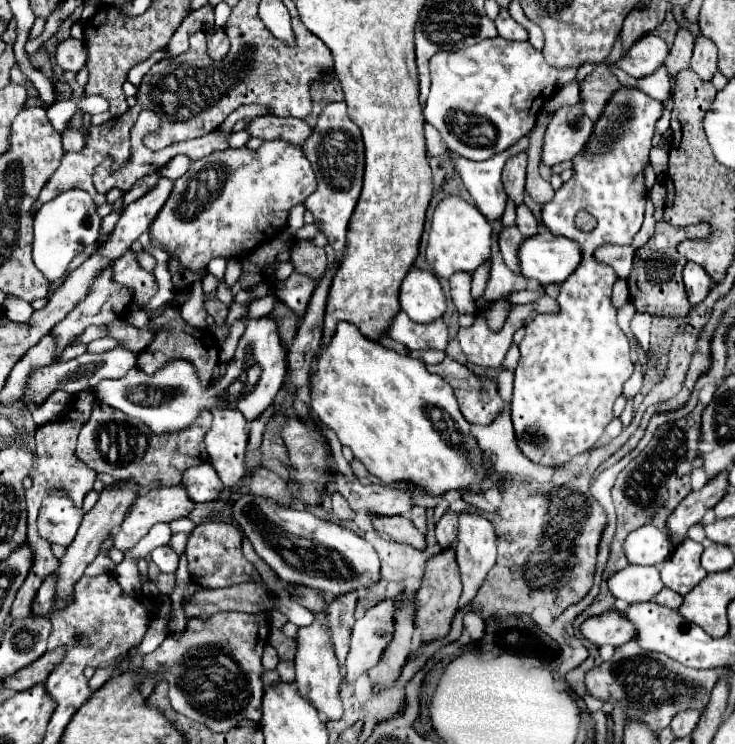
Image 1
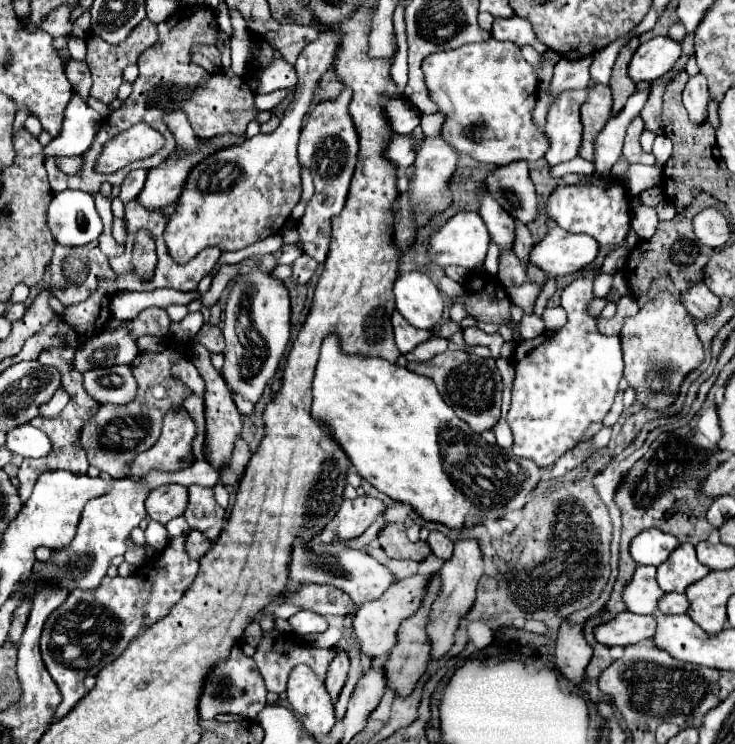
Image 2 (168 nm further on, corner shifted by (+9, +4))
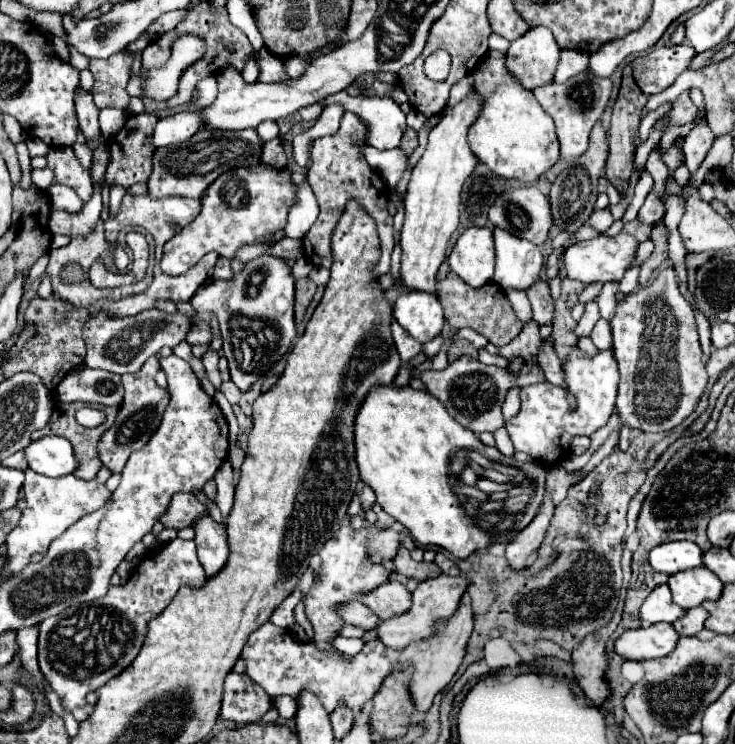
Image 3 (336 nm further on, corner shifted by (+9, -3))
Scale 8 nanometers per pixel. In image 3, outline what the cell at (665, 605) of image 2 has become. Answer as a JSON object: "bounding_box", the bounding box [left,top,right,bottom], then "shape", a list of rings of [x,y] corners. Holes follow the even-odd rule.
{"bounding_box":[673,608,709,636],"shape":[[[691,608],[687,610],[687,614],[683,618],[679,618],[673,626],[681,636],[697,636],[697,632],[701,632],[705,626],[705,620],[709,618],[705,608]]]}

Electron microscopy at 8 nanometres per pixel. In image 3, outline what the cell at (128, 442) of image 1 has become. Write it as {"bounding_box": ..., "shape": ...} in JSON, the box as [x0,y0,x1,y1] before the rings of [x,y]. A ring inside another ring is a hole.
{"bounding_box":[99,356,169,472],"shape":[[[157,356],[149,358],[143,368],[137,374],[125,374],[123,388],[125,388],[125,400],[119,410],[119,416],[115,424],[103,434],[99,442],[99,456],[103,460],[103,466],[107,466],[113,472],[121,472],[125,468],[125,462],[129,460],[131,452],[145,446],[145,442],[151,438],[151,434],[157,430],[161,416],[169,404],[169,392],[165,388],[159,388],[155,382],[155,374],[159,370]]]}

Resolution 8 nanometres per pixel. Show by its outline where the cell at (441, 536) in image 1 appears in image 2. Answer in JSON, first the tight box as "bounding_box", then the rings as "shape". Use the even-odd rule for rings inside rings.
{"bounding_box":[427,531,453,559],"shape":[[[431,531],[429,539],[427,539],[431,551],[439,557],[439,559],[449,559],[453,553],[453,543],[447,539],[447,535],[443,535],[441,531]]]}

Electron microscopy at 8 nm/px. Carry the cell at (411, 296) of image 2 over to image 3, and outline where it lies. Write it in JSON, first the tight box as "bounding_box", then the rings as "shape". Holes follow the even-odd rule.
{"bounding_box":[393,292,443,344],"shape":[[[403,292],[393,308],[395,320],[421,344],[439,336],[443,328],[443,306],[435,294]]]}

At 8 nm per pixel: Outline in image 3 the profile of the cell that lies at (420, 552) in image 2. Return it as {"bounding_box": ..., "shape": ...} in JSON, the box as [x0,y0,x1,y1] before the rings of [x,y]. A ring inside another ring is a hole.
{"bounding_box":[395,546,441,582],"shape":[[[405,546],[399,548],[397,556],[395,556],[395,566],[397,566],[397,572],[407,576],[407,578],[413,578],[417,582],[421,580],[429,580],[433,576],[439,576],[441,570],[437,568],[435,562],[415,562],[411,556],[409,556],[409,550]]]}

